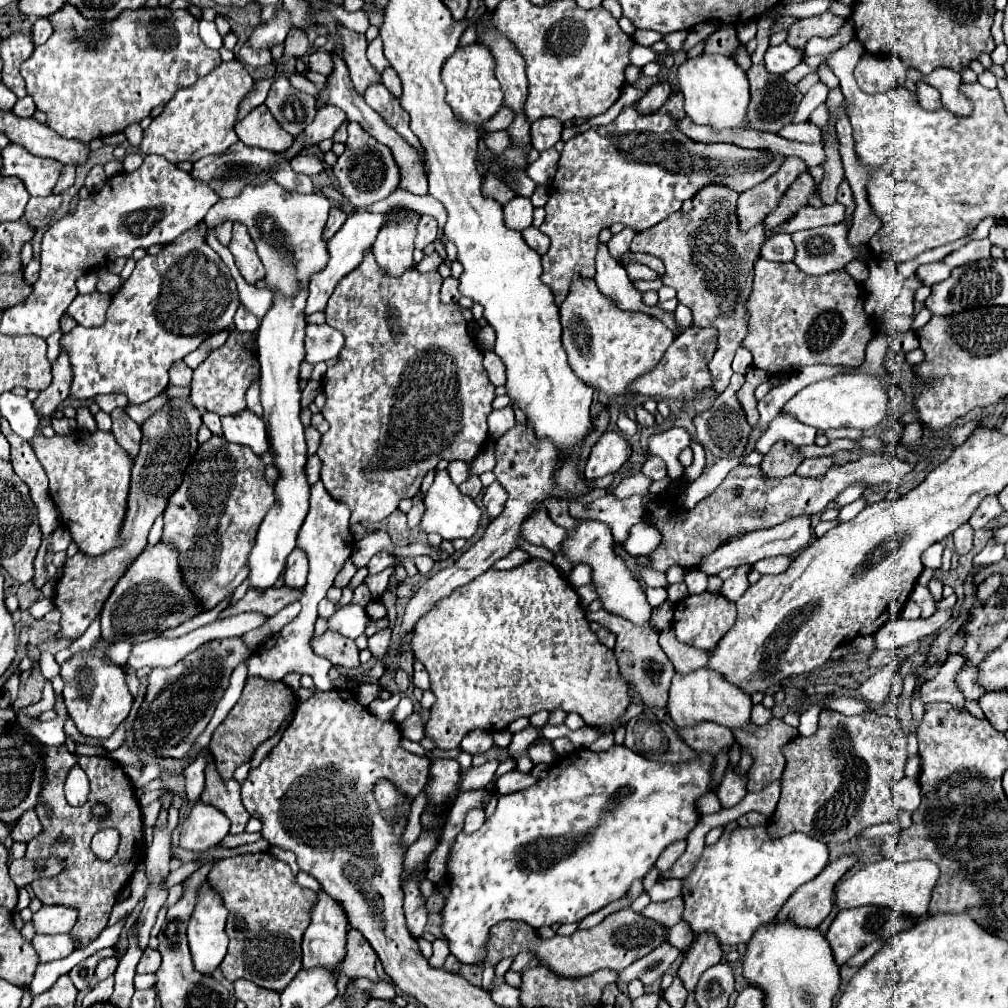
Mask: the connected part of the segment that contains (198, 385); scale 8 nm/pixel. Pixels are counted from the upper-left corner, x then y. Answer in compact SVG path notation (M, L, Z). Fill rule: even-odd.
M233 331L227 339L227 343L219 349L215 349L193 373L191 383L191 403L199 411L210 411L217 415L235 415L245 409L245 391L259 373L257 361L255 361L255 343L251 341L251 335Z

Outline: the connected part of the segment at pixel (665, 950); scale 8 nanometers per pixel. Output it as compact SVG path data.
M665 941L659 947L655 947L649 955L645 955L637 963L629 965L627 969L623 969L619 973L617 983L631 983L633 979L641 979L643 985L651 985L663 977L663 973L671 967L671 963L679 955L681 955L681 951L677 947L673 947L669 941Z

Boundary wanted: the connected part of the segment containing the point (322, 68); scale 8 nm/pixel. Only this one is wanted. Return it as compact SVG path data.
M313 51L309 55L309 65L307 65L311 71L317 71L321 75L329 75L331 69L333 69L333 61L331 61L331 53L327 51Z

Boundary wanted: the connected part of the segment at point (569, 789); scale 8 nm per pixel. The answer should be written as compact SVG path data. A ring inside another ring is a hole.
M613 745L609 751L591 751L591 749L575 749L573 753L565 755L559 759L559 763L553 763L549 767L549 773L545 779L537 781L537 785L519 791L519 793L511 793L511 795L499 795L497 801L497 809L495 813L483 823L483 827L471 835L463 835L459 833L453 849L451 849L451 857L449 857L449 873L447 877L453 879L451 883L451 895L445 901L443 907L443 935L449 941L449 949L451 953L461 961L461 963L469 963L469 965L477 965L483 957L485 957L485 941L489 935L489 929L505 919L517 919L517 921L525 921L527 925L539 929L543 925L563 925L563 923L579 923L581 919L585 919L587 915L599 911L601 907L605 907L611 901L621 899L631 883L635 879L643 879L653 867L655 861L659 859L659 855L675 841L687 839L687 835L697 827L701 815L697 811L697 799L711 793L711 779L713 779L713 771L715 771L715 757L709 757L705 753L697 753L695 759L689 759L681 765L671 765L671 763L657 763L657 761L649 761L639 753L633 753L631 749L627 749L625 745Z

